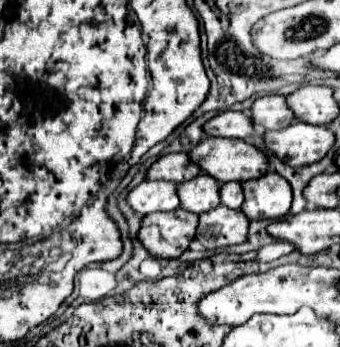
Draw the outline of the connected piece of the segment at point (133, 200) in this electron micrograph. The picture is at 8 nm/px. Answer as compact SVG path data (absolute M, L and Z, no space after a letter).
M141 182L127 194L127 204L139 218L151 212L169 212L179 206L179 196L175 190L177 184L173 182Z

